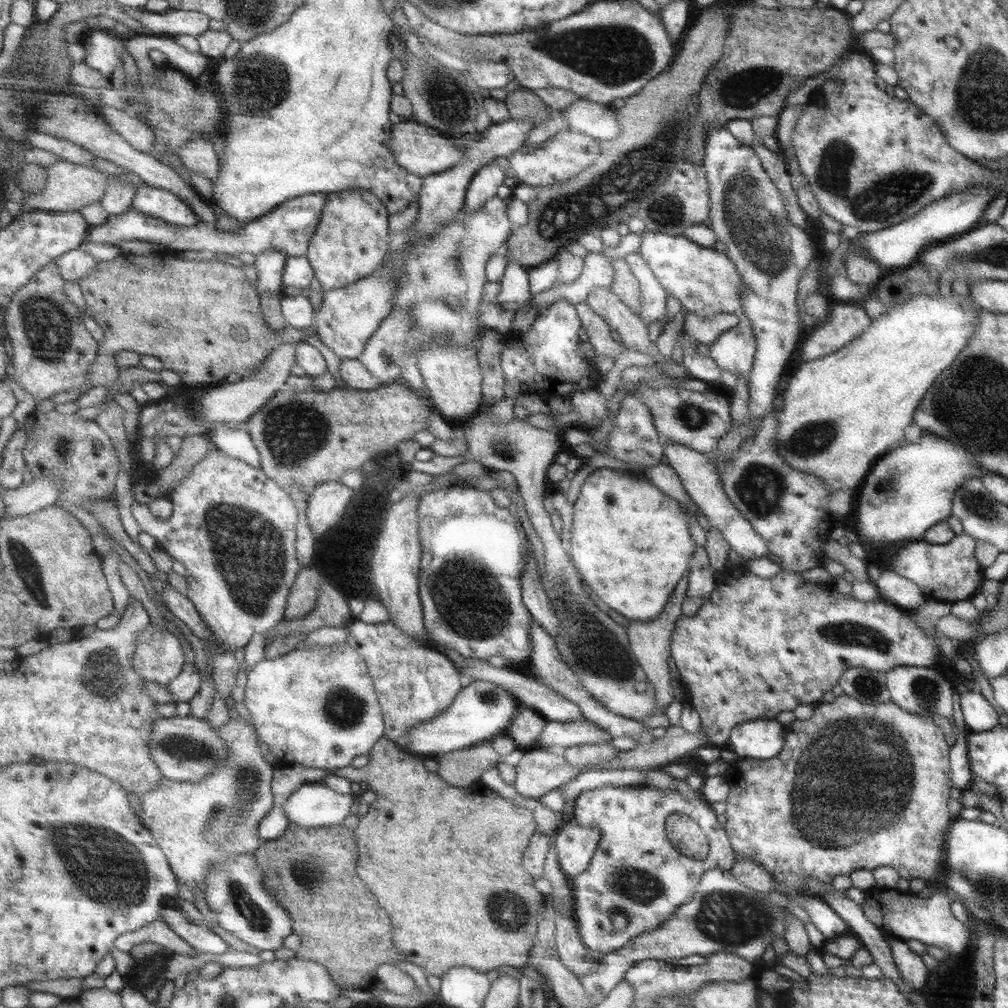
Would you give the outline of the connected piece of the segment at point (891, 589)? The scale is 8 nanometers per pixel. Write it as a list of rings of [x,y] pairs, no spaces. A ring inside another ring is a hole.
[[[881,569],[880,577],[874,583],[883,599],[900,608],[918,610],[922,601],[928,599],[917,584],[889,569]]]

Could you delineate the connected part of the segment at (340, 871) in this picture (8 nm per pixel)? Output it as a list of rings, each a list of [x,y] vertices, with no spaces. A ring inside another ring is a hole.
[[[294,823],[279,839],[267,841],[256,852],[262,866],[267,870],[265,883],[270,892],[296,920],[295,933],[300,934],[303,940],[303,947],[298,956],[326,965],[342,989],[360,986],[370,990],[380,980],[379,968],[382,964],[398,964],[408,960],[408,956],[394,942],[396,928],[388,910],[378,902],[378,896],[370,890],[370,886],[358,876],[360,843],[356,829],[344,824],[305,827]]]

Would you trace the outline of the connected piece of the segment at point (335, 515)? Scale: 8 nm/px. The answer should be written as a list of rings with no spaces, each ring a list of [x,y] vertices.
[[[324,482],[309,497],[309,519],[316,536],[326,536],[349,512],[356,490],[344,482]]]

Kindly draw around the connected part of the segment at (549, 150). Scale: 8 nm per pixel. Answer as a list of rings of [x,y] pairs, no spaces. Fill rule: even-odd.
[[[567,128],[558,132],[554,137],[548,138],[538,148],[528,148],[525,145],[516,150],[507,160],[521,183],[529,184],[533,188],[548,187],[556,182],[574,178],[594,163],[600,155],[600,148],[598,148],[600,143],[592,136],[586,136],[582,132],[574,132]]]

